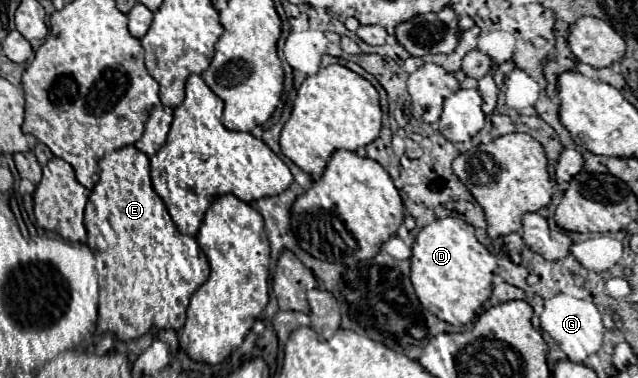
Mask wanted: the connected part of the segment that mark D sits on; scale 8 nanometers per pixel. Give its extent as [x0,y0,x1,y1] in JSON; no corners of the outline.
[411,219,497,325]

